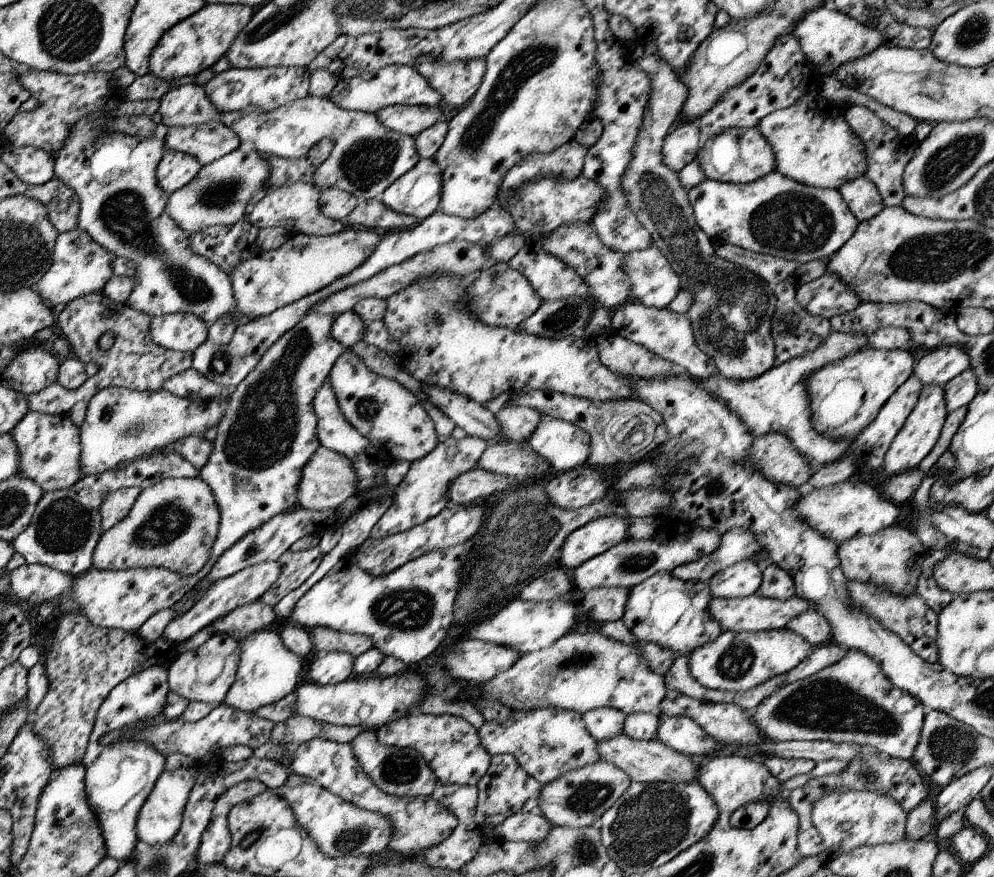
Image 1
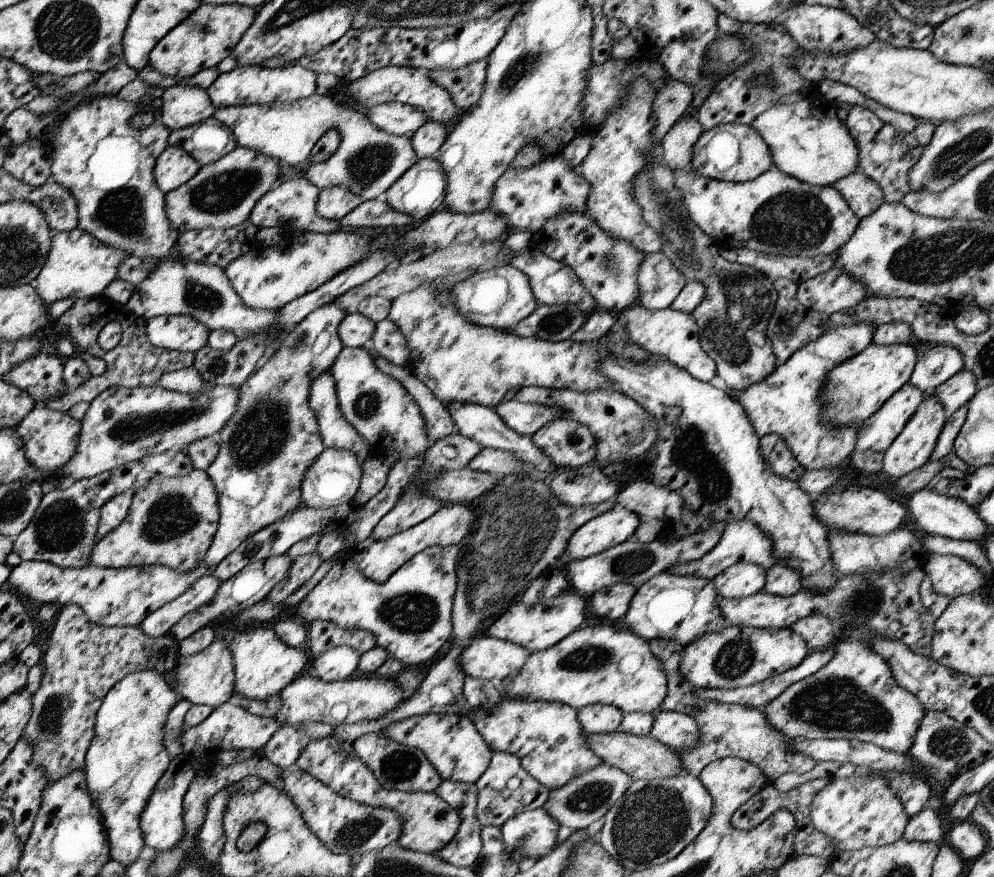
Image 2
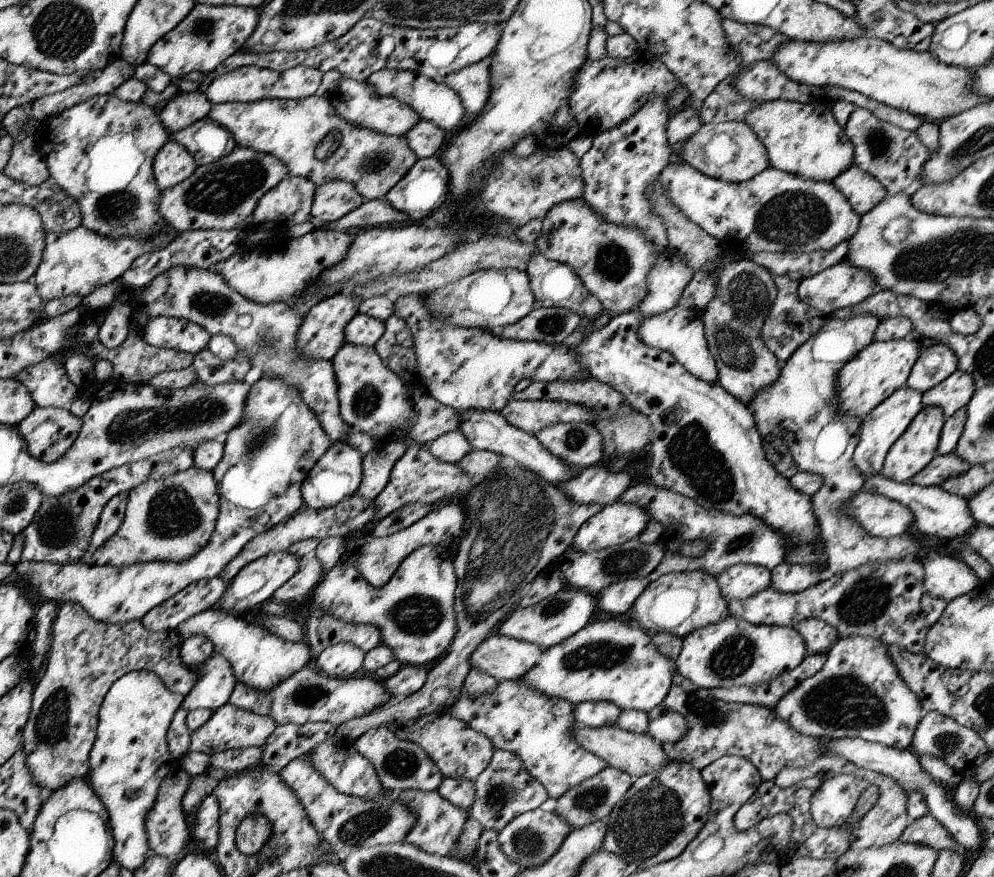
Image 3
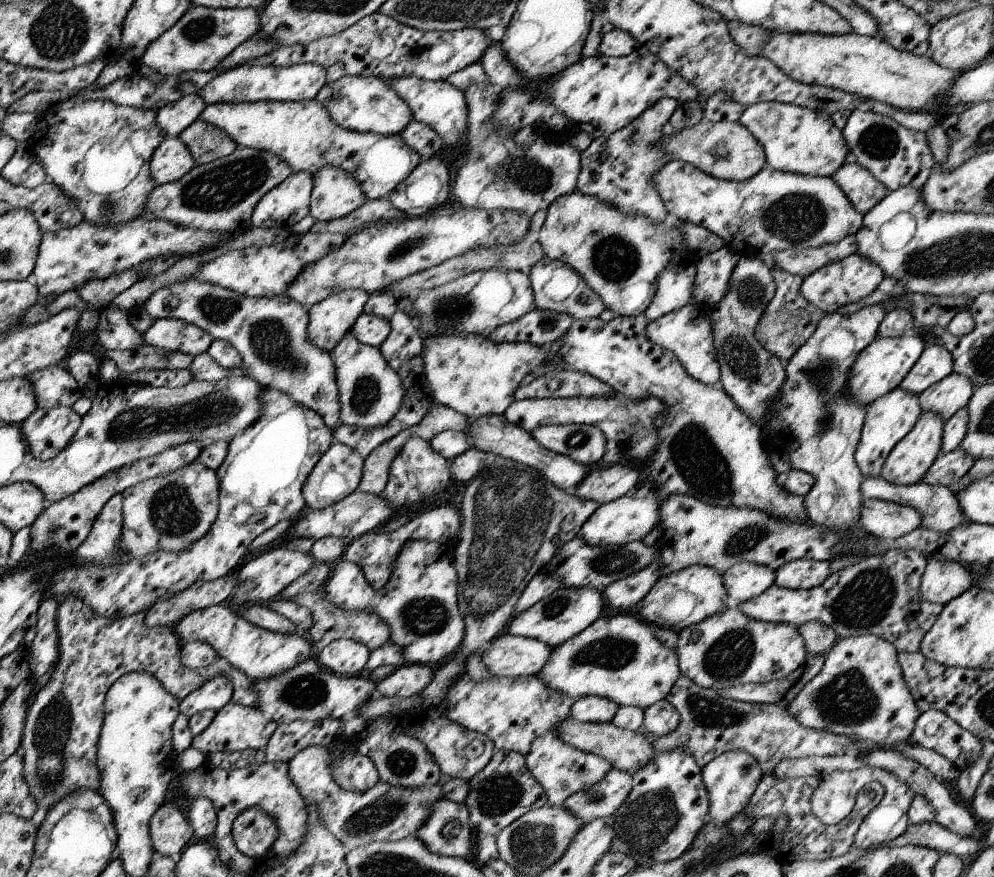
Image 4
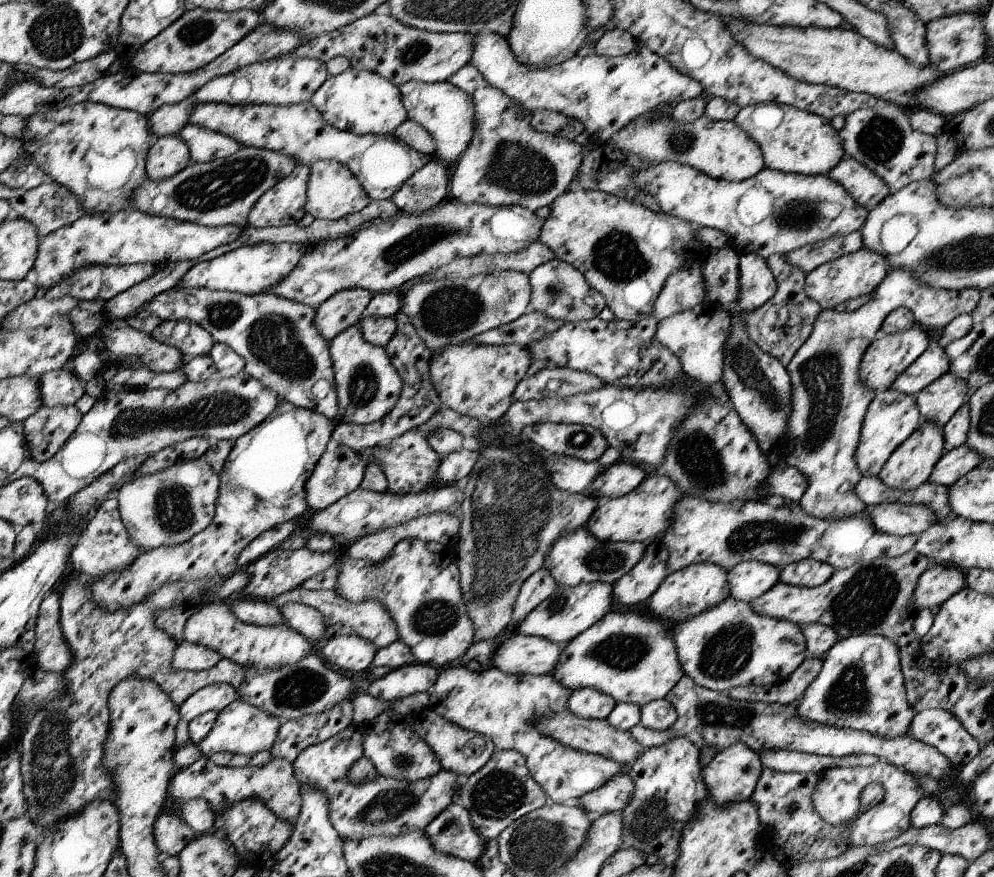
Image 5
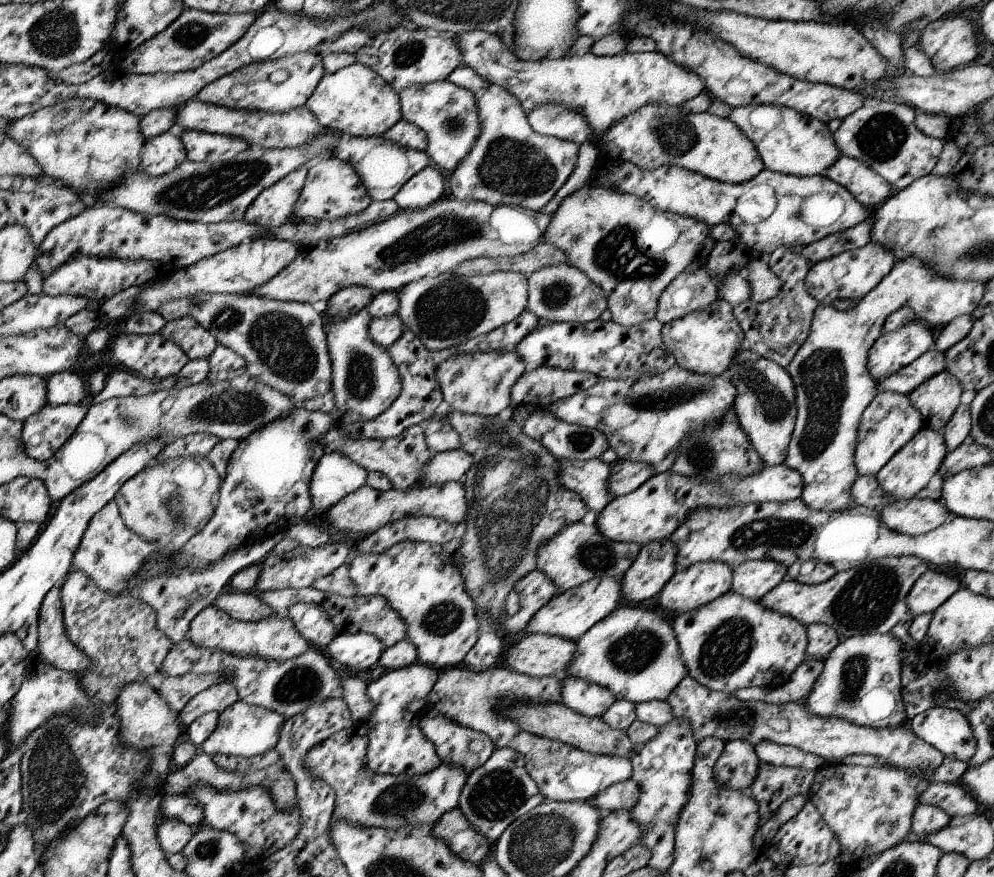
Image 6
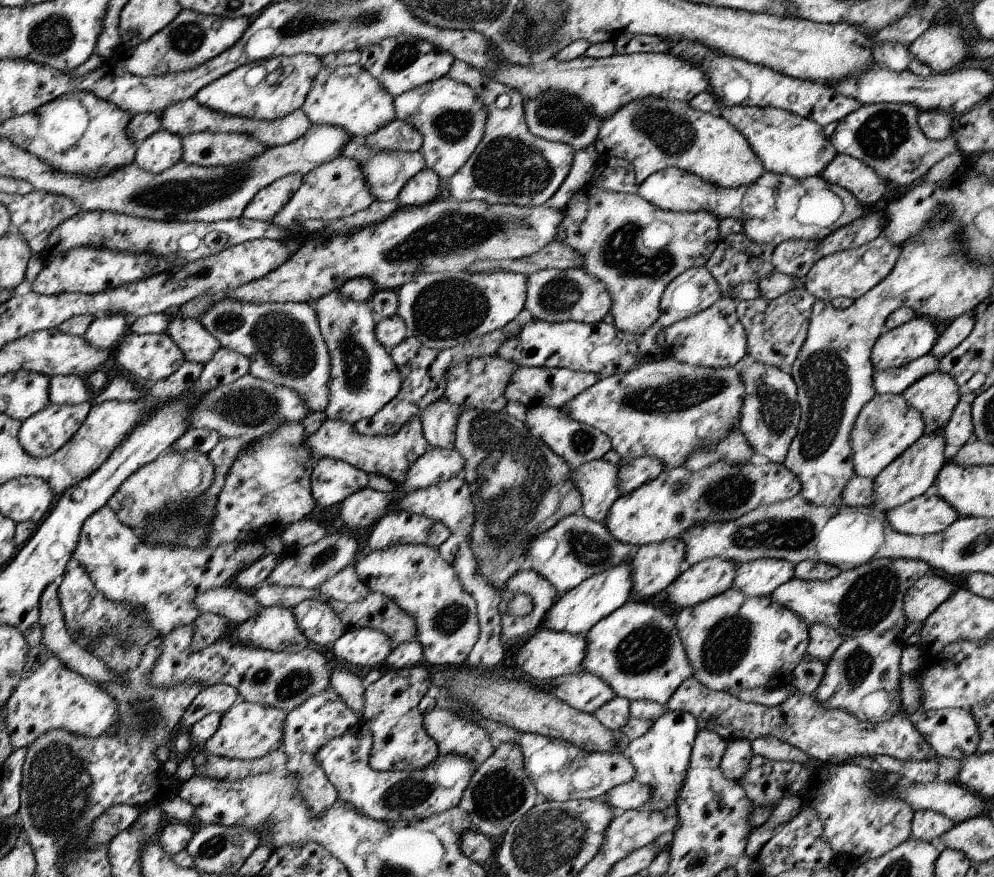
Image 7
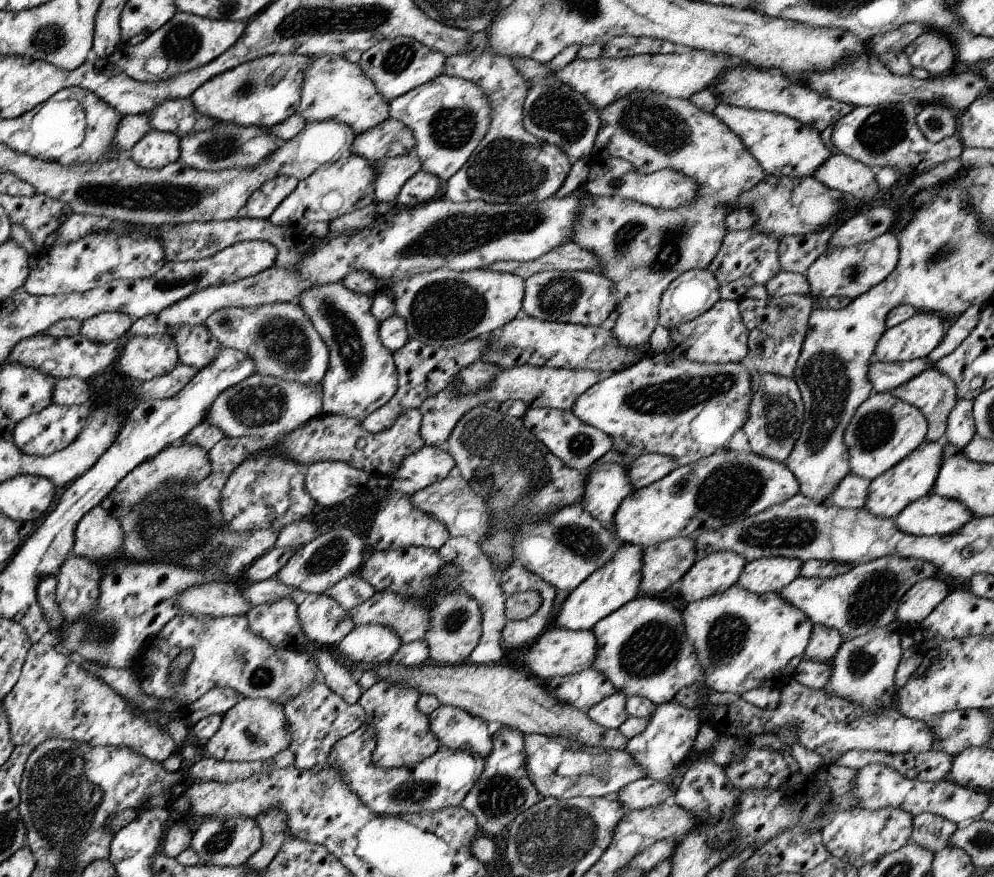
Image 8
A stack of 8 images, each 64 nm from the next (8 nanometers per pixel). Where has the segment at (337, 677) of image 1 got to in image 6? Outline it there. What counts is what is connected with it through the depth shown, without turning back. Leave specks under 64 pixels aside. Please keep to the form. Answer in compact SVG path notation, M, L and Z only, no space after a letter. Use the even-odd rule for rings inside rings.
M368 633L336 635L322 652L335 667L346 666L352 670L368 670L376 666L384 645L380 638Z

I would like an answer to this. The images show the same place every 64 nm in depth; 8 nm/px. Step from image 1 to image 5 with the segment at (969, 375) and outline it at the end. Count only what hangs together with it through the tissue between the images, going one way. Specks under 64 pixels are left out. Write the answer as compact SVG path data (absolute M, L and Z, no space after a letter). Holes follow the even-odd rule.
M948 372L923 388L915 399L922 420L936 423L941 429L965 403L968 383Z

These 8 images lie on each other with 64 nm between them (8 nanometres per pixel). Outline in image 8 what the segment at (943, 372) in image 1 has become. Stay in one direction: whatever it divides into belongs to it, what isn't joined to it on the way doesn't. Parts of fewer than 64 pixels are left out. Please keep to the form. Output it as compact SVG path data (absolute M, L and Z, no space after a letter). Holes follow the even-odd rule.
M928 357L902 361L901 363L872 362L869 379L876 393L888 393L902 386L906 381L918 376L921 372L934 367Z

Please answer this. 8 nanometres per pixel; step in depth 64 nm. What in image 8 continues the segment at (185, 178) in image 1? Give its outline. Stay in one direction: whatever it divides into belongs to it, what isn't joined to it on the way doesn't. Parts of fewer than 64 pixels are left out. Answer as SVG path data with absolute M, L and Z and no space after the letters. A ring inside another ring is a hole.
M150 130L128 154L142 168L161 169L181 158L181 139L171 132Z

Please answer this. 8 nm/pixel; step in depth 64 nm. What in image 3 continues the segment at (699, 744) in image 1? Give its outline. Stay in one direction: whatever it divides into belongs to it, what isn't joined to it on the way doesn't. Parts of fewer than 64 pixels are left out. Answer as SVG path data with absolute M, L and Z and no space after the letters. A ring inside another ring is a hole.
M662 702L648 713L649 727L647 734L659 743L677 743L687 733L687 722L683 714L669 709Z

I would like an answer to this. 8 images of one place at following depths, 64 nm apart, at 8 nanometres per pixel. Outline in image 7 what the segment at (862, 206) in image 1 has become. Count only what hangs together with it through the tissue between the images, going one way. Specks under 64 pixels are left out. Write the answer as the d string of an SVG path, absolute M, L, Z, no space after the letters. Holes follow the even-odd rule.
M837 153L834 160L826 166L820 175L828 182L841 186L848 190L848 192L851 192L868 211L853 223L831 232L826 238L819 241L816 249L816 260L838 251L858 248L878 238L887 223L887 217L883 214L883 210L880 212L872 209L872 206L884 196L889 182L885 181L872 167L864 164L861 160L840 153Z

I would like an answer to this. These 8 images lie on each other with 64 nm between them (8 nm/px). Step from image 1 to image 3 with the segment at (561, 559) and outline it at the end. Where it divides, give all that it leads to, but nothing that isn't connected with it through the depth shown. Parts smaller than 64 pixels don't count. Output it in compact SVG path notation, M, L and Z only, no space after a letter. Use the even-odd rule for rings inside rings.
M618 500L611 505L605 505L598 514L582 524L571 546L581 553L617 547L638 538L649 520L649 512L641 505Z

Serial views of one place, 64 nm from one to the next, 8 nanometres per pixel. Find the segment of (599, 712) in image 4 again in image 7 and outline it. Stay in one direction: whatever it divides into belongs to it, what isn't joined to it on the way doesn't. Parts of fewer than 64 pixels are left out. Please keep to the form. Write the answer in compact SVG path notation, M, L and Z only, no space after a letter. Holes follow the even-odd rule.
M580 671L550 680L550 692L572 708L593 714L615 697L610 685L596 675Z

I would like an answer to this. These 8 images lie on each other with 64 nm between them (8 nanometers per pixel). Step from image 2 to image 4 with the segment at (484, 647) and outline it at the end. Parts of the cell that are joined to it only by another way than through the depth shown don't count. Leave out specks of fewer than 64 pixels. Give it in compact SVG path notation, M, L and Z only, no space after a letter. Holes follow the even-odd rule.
M506 633L493 638L479 655L492 676L516 678L535 675L552 651L542 641Z

